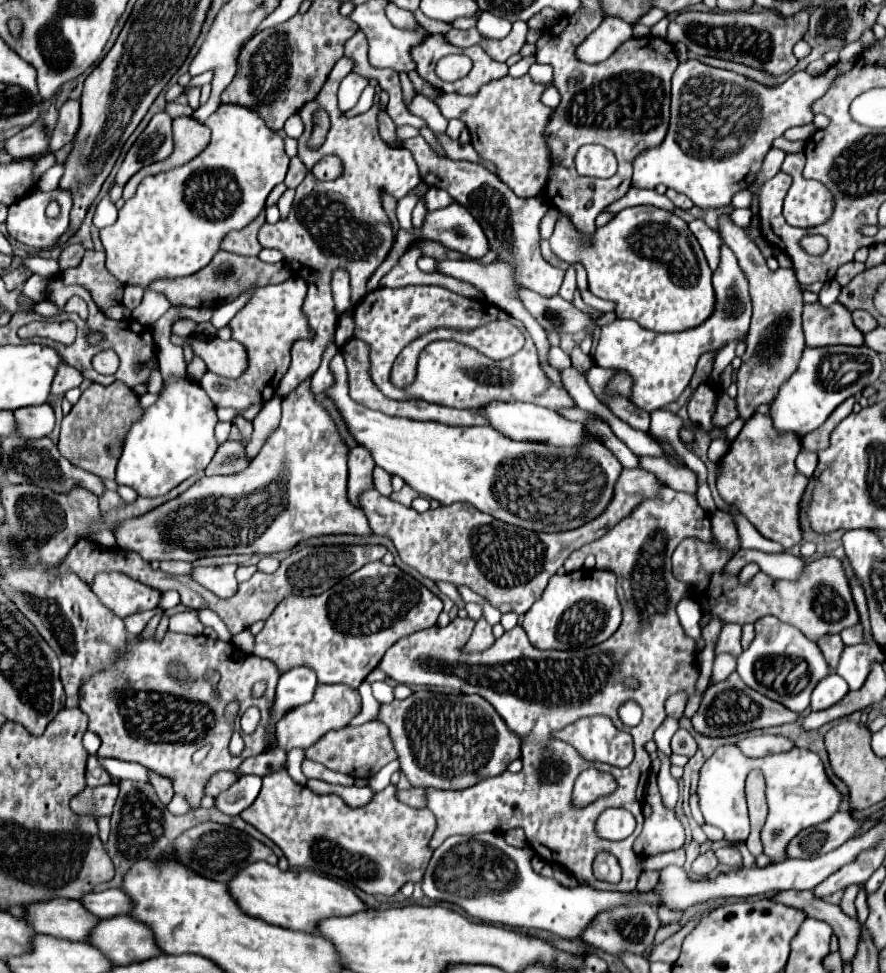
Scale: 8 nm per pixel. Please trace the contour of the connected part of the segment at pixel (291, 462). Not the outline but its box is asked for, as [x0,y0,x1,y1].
[112,379,370,563]

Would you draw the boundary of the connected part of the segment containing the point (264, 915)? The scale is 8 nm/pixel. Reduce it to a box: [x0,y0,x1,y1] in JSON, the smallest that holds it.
[228,861,366,933]

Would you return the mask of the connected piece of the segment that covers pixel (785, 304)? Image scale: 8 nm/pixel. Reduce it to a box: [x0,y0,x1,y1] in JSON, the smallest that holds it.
[718,215,804,419]

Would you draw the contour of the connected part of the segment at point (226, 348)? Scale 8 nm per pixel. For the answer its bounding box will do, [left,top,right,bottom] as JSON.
[190,337,248,379]

